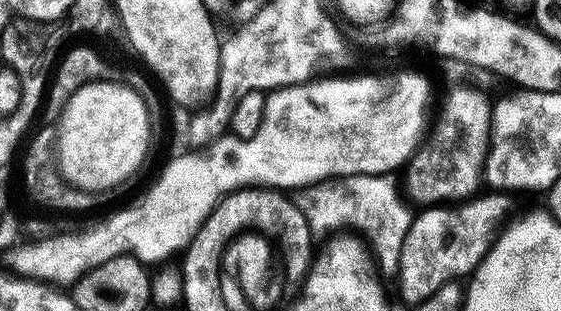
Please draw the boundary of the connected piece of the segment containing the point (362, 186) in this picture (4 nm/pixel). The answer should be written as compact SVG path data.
M396 174L328 178L301 189L296 194L295 202L312 238L323 239L338 228L343 229L352 224L359 232L371 238L376 251L383 255L384 271L394 274L398 270L401 245L414 217L412 208L410 210L405 205L401 183L400 180L398 183L397 178Z

